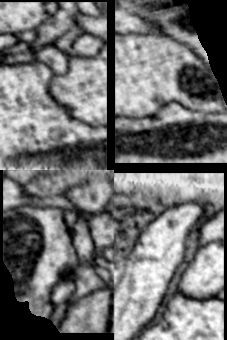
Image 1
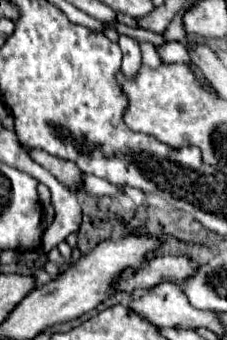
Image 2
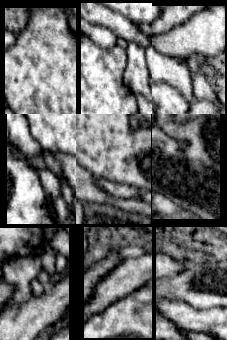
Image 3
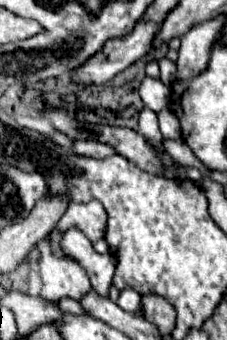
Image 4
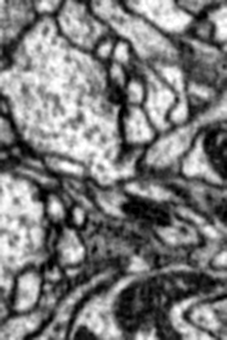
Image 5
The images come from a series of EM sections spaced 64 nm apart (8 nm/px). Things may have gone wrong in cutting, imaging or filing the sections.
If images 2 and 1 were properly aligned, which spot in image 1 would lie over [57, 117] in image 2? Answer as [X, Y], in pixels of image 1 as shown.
[27, 154]

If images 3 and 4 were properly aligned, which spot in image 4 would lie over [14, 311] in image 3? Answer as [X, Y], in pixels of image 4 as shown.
[199, 26]

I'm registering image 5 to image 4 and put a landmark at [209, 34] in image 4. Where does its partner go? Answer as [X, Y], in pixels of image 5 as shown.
[11, 301]

